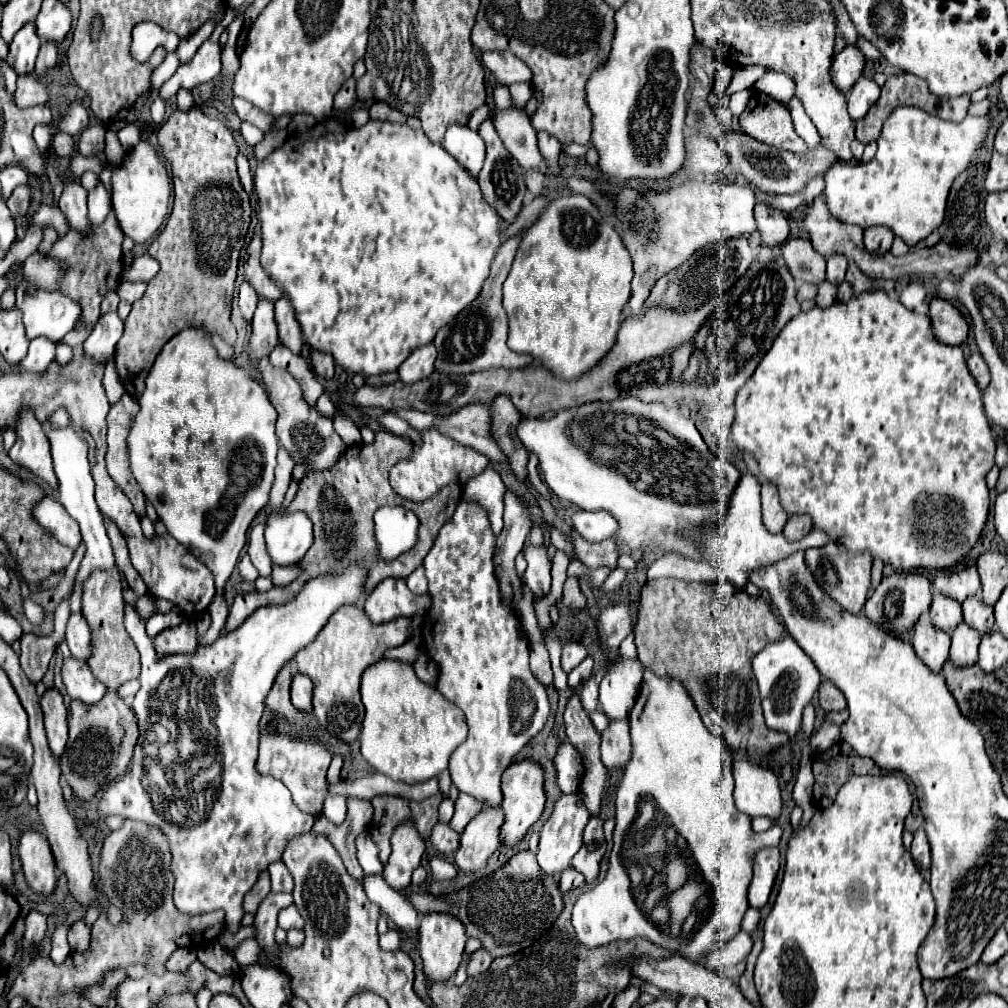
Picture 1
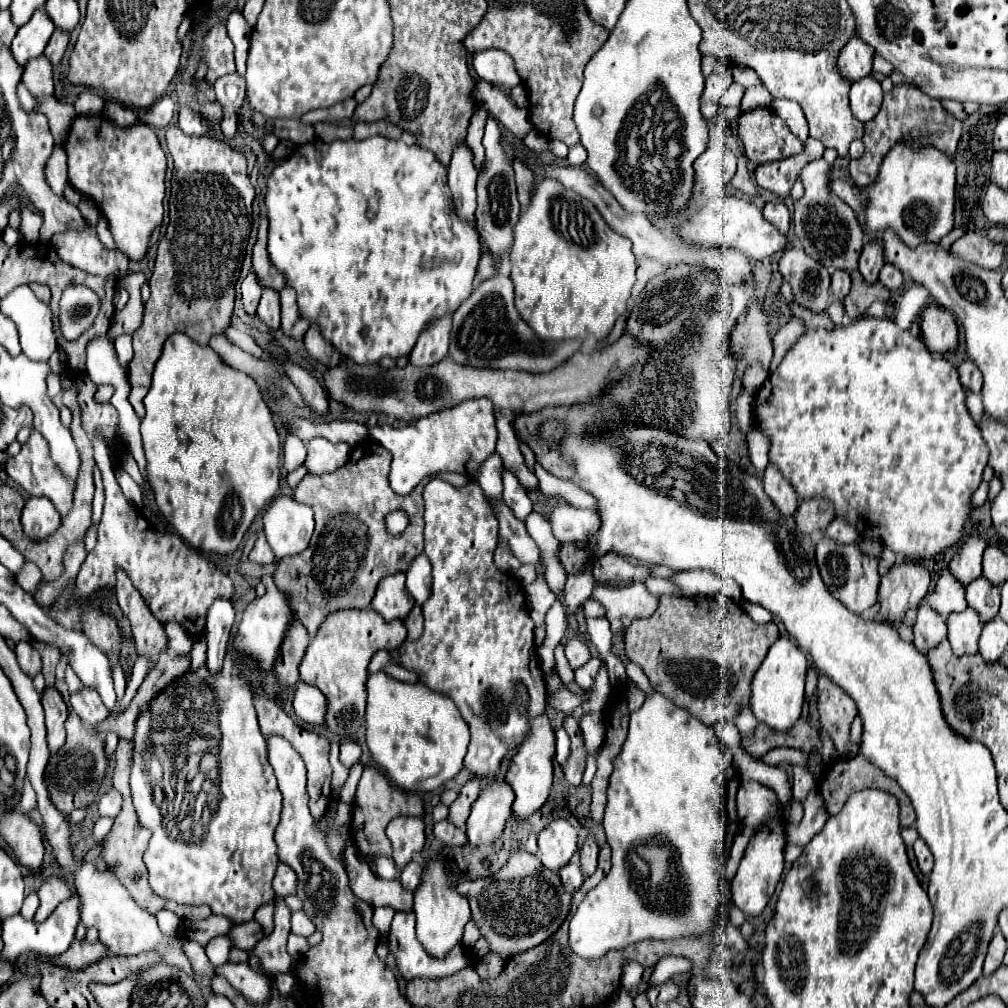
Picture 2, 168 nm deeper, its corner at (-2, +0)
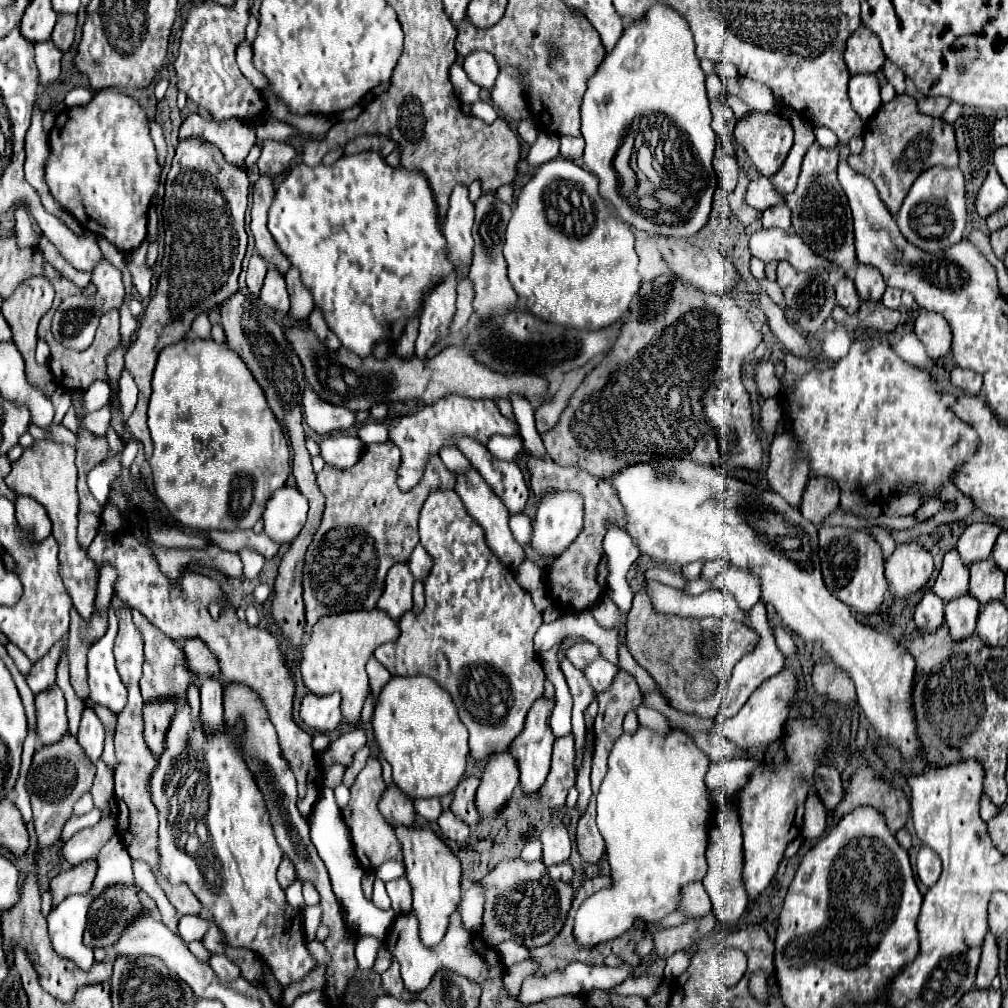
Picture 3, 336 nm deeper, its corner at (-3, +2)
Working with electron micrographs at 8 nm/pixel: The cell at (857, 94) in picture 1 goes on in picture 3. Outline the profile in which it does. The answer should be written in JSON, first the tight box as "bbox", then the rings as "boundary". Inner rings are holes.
{"bbox":[849,74,881,122],"boundary":[[[855,74],[849,80],[849,98],[853,104],[853,110],[861,116],[863,122],[869,122],[877,108],[881,108],[881,96],[879,96],[879,82],[875,74]]]}

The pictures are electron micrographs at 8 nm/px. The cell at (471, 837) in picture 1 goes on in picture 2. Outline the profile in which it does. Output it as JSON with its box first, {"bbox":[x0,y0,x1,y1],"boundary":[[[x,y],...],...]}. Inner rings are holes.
{"bbox":[466,780,514,846],"boundary":[[[494,780],[486,786],[472,804],[472,812],[466,822],[468,842],[472,846],[494,842],[502,834],[506,820],[512,816],[512,802],[514,792],[506,782]]]}

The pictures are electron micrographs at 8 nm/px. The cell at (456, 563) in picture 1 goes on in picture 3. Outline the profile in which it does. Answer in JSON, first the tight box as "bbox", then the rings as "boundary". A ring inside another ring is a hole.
{"bbox":[375,490,545,762],"boundary":[[[433,490],[427,496],[419,516],[419,536],[423,548],[433,558],[431,574],[425,580],[427,604],[419,616],[409,612],[399,620],[399,640],[377,648],[375,658],[393,676],[425,674],[445,688],[453,696],[461,722],[469,728],[469,754],[479,762],[509,748],[513,738],[523,730],[529,708],[543,696],[545,672],[533,650],[533,636],[543,618],[535,610],[531,594],[517,584],[515,574],[489,552],[483,528],[467,514],[455,490]]]}

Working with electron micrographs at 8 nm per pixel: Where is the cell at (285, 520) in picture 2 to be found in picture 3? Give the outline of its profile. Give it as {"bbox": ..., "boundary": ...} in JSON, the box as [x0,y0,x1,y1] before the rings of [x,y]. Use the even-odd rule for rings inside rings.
{"bbox":[263,488,307,544],"boundary":[[[279,488],[263,512],[265,534],[277,544],[291,544],[301,532],[307,518],[307,498],[297,490]]]}

